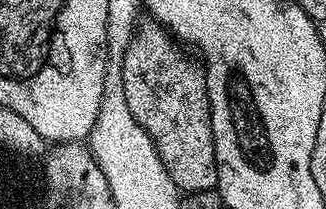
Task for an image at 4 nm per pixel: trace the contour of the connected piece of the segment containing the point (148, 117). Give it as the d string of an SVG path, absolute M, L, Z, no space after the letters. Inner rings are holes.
M144 19L139 22L136 37L130 43L124 60L124 90L134 119L138 119L140 126L150 135L170 179L174 179L176 188L184 193L216 189L214 135L204 66L157 21Z

